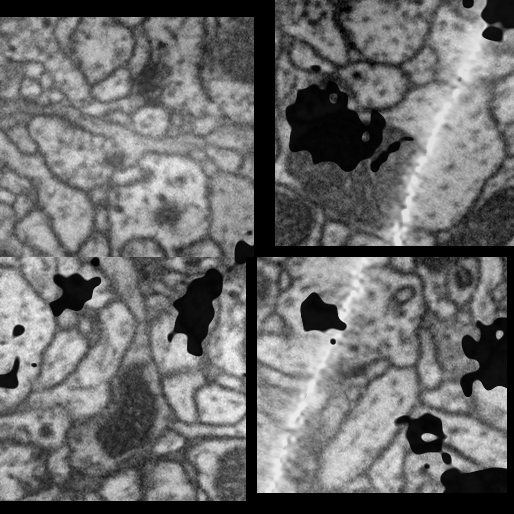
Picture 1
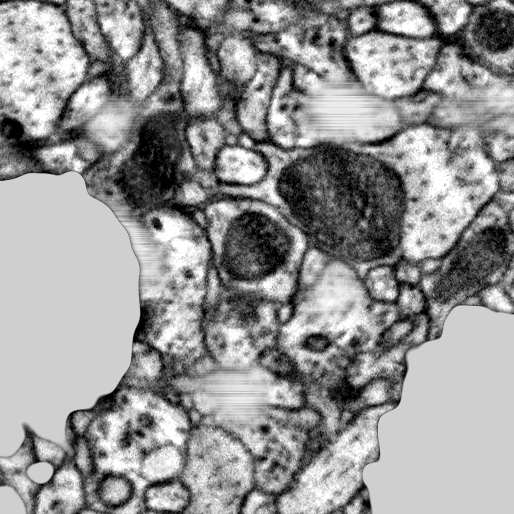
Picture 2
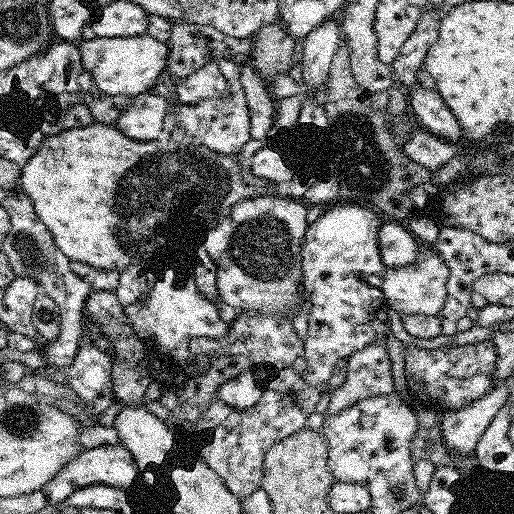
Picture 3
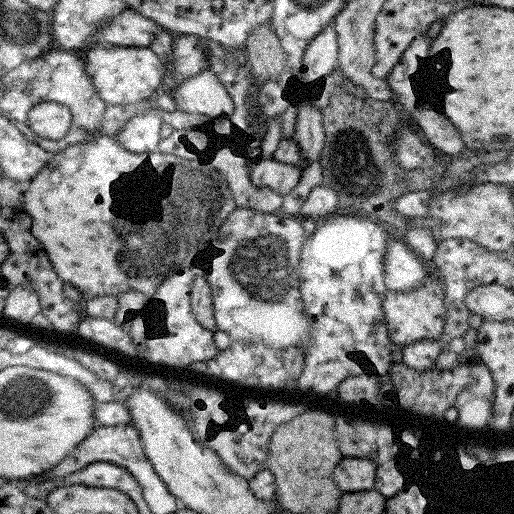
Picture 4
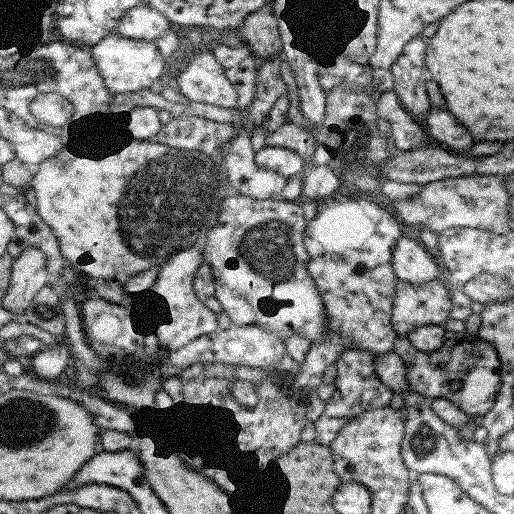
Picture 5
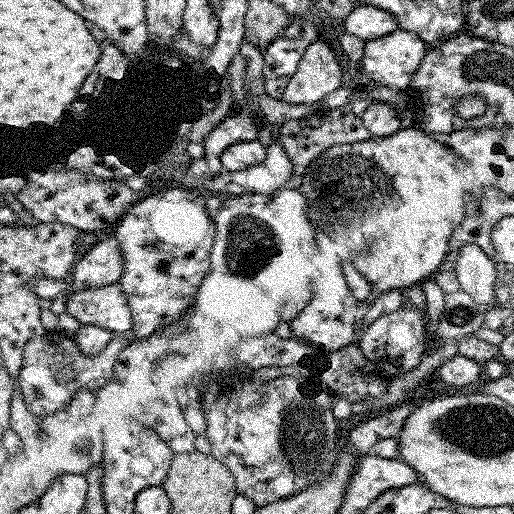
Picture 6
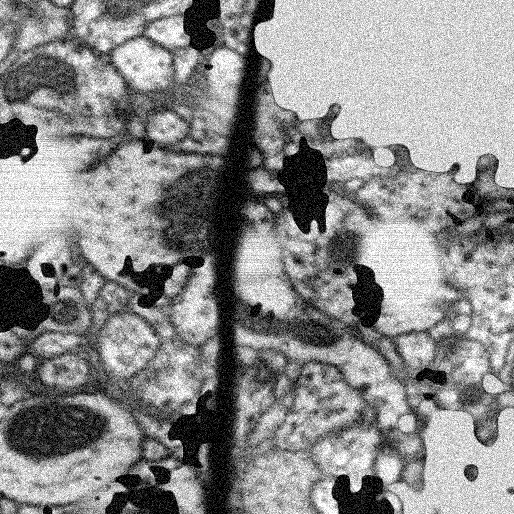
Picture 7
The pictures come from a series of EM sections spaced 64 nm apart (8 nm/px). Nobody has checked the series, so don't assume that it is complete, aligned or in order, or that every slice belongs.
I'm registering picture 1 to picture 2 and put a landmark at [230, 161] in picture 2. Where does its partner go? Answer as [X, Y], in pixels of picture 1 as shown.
[208, 401]

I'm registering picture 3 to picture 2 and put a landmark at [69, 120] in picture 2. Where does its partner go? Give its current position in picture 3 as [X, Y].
[444, 120]

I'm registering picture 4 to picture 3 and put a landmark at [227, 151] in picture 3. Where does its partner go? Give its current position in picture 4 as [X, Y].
[225, 164]

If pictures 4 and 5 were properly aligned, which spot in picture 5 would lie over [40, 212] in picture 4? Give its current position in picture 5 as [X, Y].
[44, 192]

